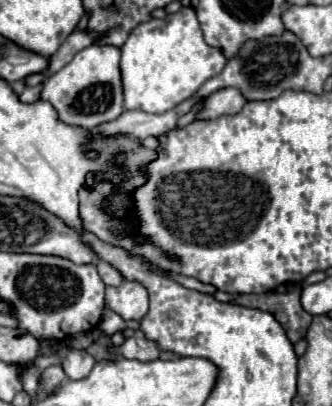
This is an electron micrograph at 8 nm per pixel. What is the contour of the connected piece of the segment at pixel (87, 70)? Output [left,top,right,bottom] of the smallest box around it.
[39,44,123,128]

